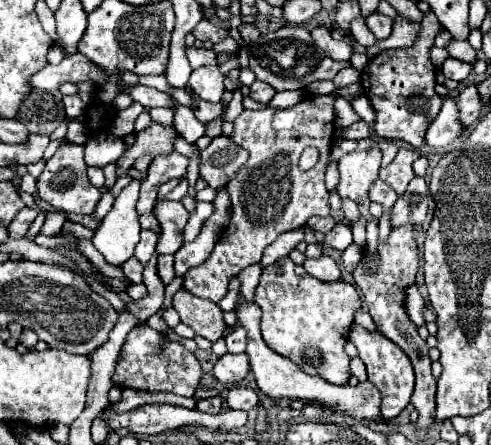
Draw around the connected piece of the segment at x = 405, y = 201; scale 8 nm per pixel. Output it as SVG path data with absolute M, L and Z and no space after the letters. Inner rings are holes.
M414 178L404 196L398 196L396 204L390 210L390 226L400 228L402 224L420 226L428 212L428 186L424 178Z

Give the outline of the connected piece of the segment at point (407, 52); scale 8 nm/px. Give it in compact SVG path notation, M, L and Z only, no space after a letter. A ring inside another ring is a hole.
M426 12L420 25L420 38L412 48L380 52L368 62L360 78L364 94L368 96L376 112L374 132L382 138L408 142L414 148L422 148L426 144L426 130L440 112L440 96L434 92L432 86L434 66L428 58L428 50L434 46L434 39L442 26L436 22L436 16L432 12Z

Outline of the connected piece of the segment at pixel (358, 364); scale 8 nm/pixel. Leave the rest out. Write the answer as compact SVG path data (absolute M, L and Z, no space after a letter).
M358 356L350 361L351 374L359 379L360 382L367 380L367 371L364 363Z

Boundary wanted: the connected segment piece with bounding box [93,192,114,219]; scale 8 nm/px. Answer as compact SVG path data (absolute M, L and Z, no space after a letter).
M104 192L100 201L96 206L93 215L100 219L103 219L106 216L106 214L111 210L113 203L114 203L114 197L111 195L111 193Z

